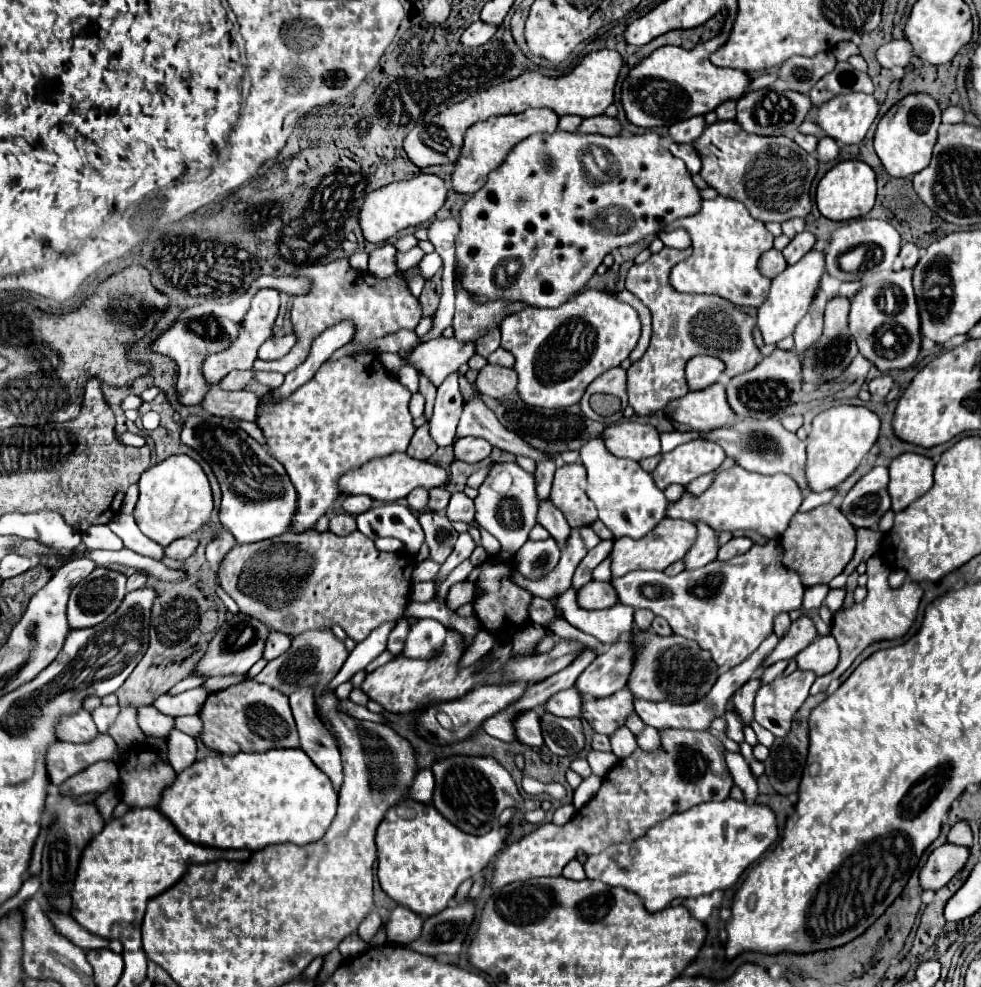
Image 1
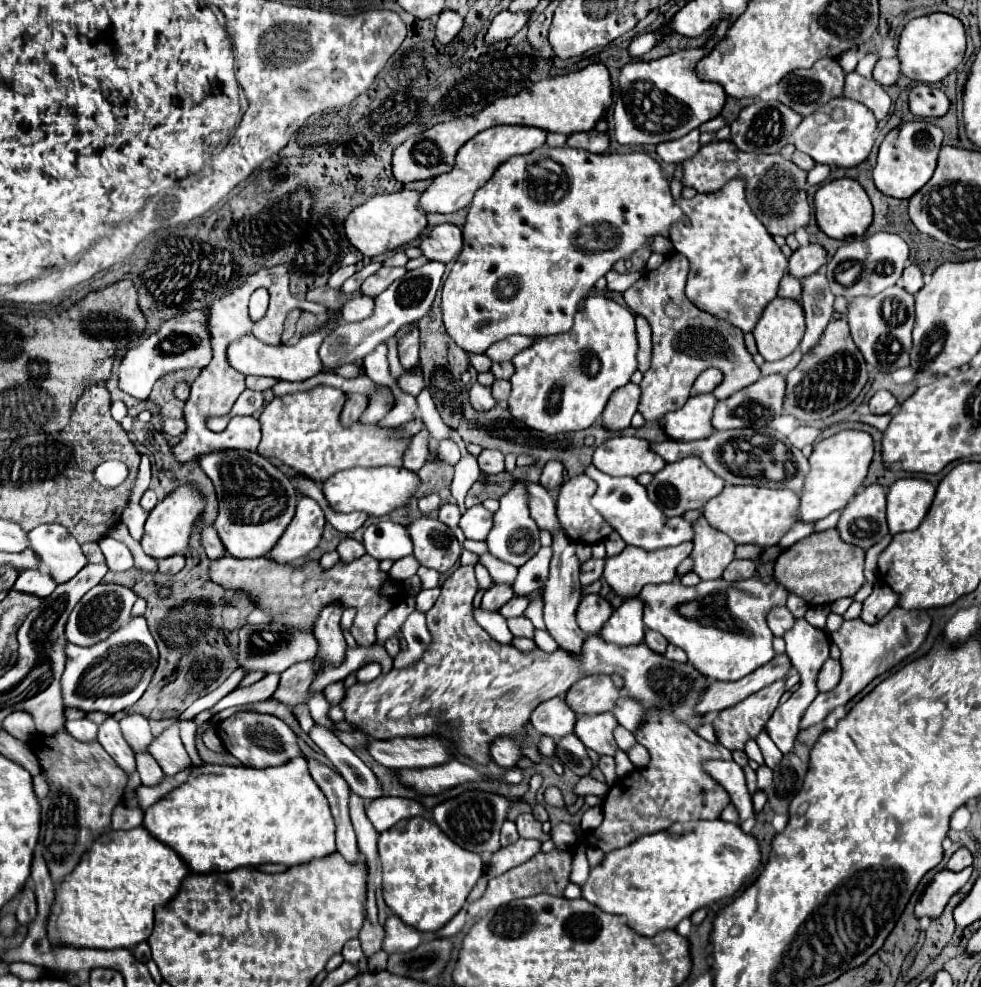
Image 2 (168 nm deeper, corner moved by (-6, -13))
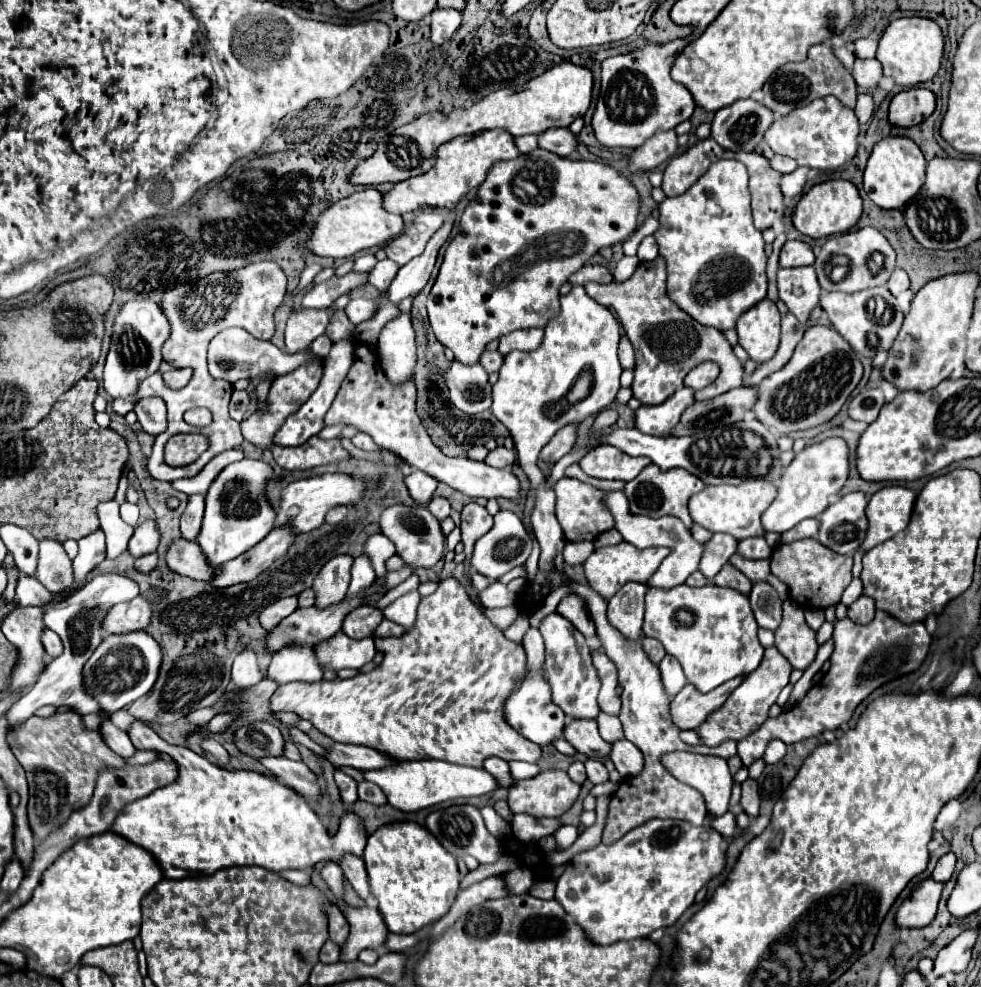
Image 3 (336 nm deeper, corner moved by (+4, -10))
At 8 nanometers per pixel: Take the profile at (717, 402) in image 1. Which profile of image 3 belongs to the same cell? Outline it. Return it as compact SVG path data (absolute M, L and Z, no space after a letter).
M681 387L661 405L641 405L635 411L635 429L647 435L659 435L659 437L669 435L671 427L679 421L679 415L691 403L695 403L693 395L695 391L691 391L689 387Z

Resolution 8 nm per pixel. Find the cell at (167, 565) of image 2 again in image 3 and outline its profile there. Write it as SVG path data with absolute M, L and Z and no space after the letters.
M151 553L151 555L143 555L139 559L135 559L135 569L139 573L151 573L157 565L157 553Z

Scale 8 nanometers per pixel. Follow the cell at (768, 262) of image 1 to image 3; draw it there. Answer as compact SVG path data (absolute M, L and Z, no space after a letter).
M777 301L777 307L781 311L781 343L779 343L779 349L771 361L759 365L749 377L743 379L743 385L747 385L747 387L757 387L763 377L775 373L779 367L785 367L793 355L793 349L797 347L797 343L803 337L805 325L799 325L799 321L787 311L787 305L783 305L783 301Z

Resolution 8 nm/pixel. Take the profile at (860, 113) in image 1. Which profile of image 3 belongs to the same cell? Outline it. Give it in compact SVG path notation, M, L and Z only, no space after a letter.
M823 97L787 113L785 117L777 117L767 129L765 141L773 149L773 153L791 157L797 161L797 165L819 171L835 171L855 157L857 135L859 135L859 121L855 113L843 107L839 99Z

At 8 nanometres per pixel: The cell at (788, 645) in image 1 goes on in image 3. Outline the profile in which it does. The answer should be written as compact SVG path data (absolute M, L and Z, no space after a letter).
M731 679L731 683L723 683L723 687L717 687L707 695L703 695L701 691L695 691L695 687L691 685L683 687L683 691L671 701L671 707L669 707L673 723L679 729L697 729L715 709L723 705L723 701L731 695L731 691L741 681L743 679Z

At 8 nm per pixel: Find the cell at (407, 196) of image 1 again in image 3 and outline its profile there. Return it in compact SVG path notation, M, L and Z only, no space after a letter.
M363 189L345 197L333 205L329 205L323 215L317 217L311 237L307 239L307 249L319 257L351 257L359 251L365 251L375 245L387 243L403 229L403 219L399 215L383 211L383 195L375 189Z

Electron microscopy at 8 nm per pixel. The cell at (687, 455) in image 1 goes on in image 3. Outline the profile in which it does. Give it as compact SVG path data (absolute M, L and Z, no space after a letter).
M647 465L633 481L625 483L625 497L629 499L629 505L631 505L631 511L637 513L637 515L647 515L647 517L663 517L663 515L673 515L673 517L679 517L685 527L691 531L691 517L689 517L689 511L687 511L687 499L693 495L693 493L699 493L701 489L705 487L703 481L695 479L689 471L683 471L683 469L675 469L675 471L659 471L655 465Z

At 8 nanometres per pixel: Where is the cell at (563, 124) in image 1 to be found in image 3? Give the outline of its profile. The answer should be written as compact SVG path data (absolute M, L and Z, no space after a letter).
M523 135L523 137L517 137L515 139L515 147L519 153L527 155L531 151L537 149L537 135Z

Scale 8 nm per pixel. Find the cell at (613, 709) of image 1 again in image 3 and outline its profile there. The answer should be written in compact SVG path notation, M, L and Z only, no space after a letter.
M573 719L565 725L565 739L583 755L587 757L607 757L611 751L611 743L607 743L599 731L597 721L591 719Z

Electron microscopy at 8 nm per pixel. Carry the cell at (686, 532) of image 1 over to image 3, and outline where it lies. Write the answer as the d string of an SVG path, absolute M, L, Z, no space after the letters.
M619 543L613 547L601 547L595 549L593 555L583 563L585 569L585 577L587 583L591 585L593 591L597 591L601 597L611 599L627 581L637 581L637 583L645 583L661 565L661 561L667 557L665 547L657 547L657 549L637 549L631 543Z

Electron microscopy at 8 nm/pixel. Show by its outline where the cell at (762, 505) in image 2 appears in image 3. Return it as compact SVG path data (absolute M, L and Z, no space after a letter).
M749 479L741 485L707 485L703 491L689 497L689 515L697 525L713 533L729 533L737 541L759 537L763 535L763 527L759 527L759 515L771 505L775 491L777 487L765 479Z

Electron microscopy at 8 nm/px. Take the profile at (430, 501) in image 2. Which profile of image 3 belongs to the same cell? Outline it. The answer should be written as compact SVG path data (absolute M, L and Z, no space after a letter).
M415 469L409 477L405 477L405 485L407 485L411 497L421 505L425 505L425 503L429 503L433 499L437 483L439 481L435 481L431 475L427 475L427 473L419 471L419 469Z

